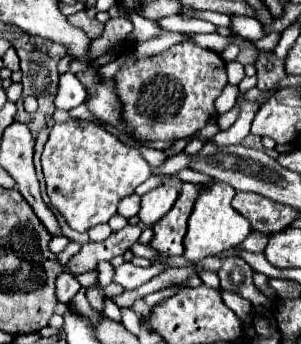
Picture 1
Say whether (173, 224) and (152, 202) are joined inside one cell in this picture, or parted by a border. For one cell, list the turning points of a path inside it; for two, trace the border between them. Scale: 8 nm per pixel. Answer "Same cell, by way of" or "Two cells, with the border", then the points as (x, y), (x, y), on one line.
Two cells, with the border (153, 226), (154, 224), (157, 224), (174, 207), (174, 202), (176, 202), (178, 196), (180, 195), (180, 186)

